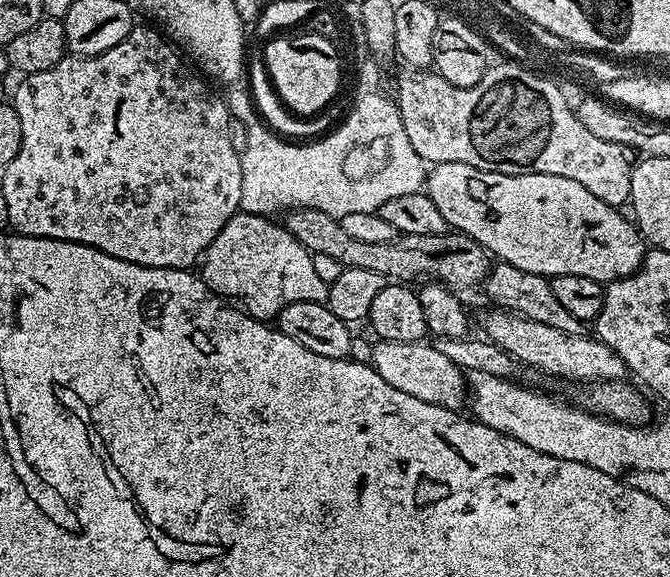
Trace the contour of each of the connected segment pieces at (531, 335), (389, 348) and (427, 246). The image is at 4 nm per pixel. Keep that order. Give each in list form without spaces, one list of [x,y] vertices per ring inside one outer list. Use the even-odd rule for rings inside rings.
[[[495,306],[487,309],[489,312],[484,316],[484,332],[493,344],[497,344],[504,352],[509,352],[513,360],[521,365],[529,364],[540,372],[546,372],[550,376],[561,376],[564,380],[580,380],[576,382],[591,382],[594,380],[622,380],[629,375],[628,367],[618,358],[610,346],[606,346],[592,334],[579,336],[578,334],[566,334],[563,330],[554,330],[554,326],[545,326],[543,322],[530,322],[530,318],[519,316],[516,312],[505,312],[503,308]]]
[[[377,339],[372,346],[372,369],[390,386],[418,398],[421,402],[430,402],[434,406],[454,408],[457,410],[465,407],[470,396],[470,384],[466,379],[463,368],[458,367],[446,354],[434,350],[430,342],[390,342],[389,340]]]
[[[293,208],[283,217],[288,232],[302,242],[312,255],[326,254],[340,262],[342,268],[374,270],[392,282],[408,282],[411,276],[429,276],[429,281],[464,294],[467,288],[483,285],[494,260],[474,238],[449,230],[437,236],[402,236],[395,240],[365,243],[350,238],[335,216],[328,216],[313,208]],[[288,216],[288,217],[287,217]]]

